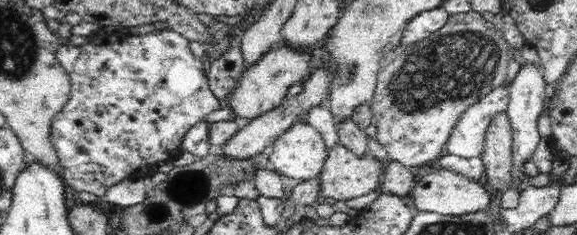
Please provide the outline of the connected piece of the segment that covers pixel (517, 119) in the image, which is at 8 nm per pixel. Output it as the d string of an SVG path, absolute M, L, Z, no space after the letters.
M532 63L522 65L509 85L509 104L506 113L513 130L512 165L523 166L525 161L533 156L539 142L538 121L544 111L544 98L550 91L551 88L545 81L543 72Z

